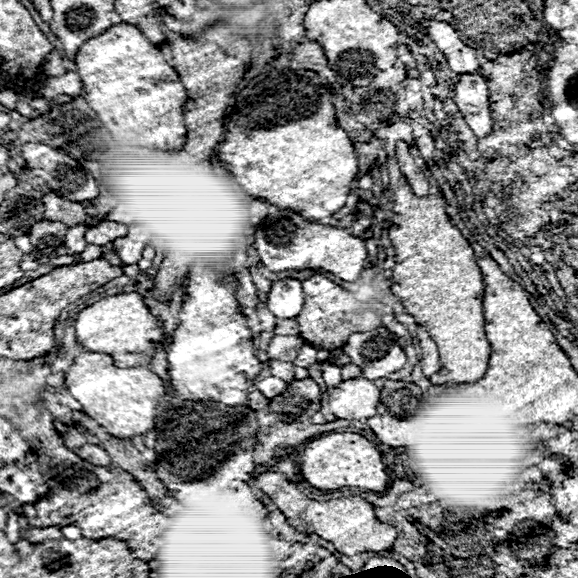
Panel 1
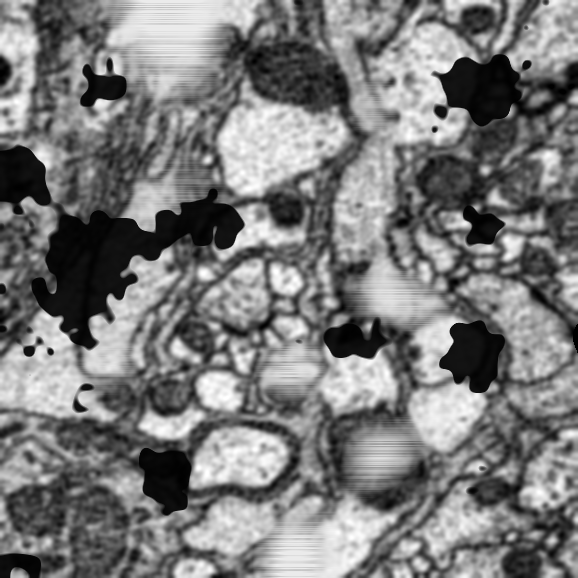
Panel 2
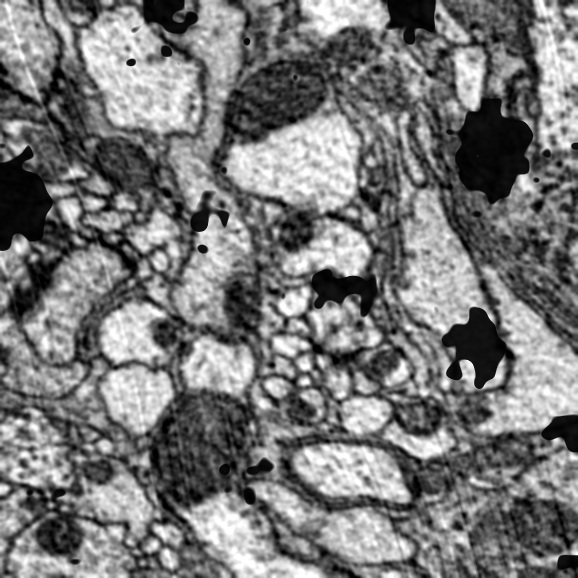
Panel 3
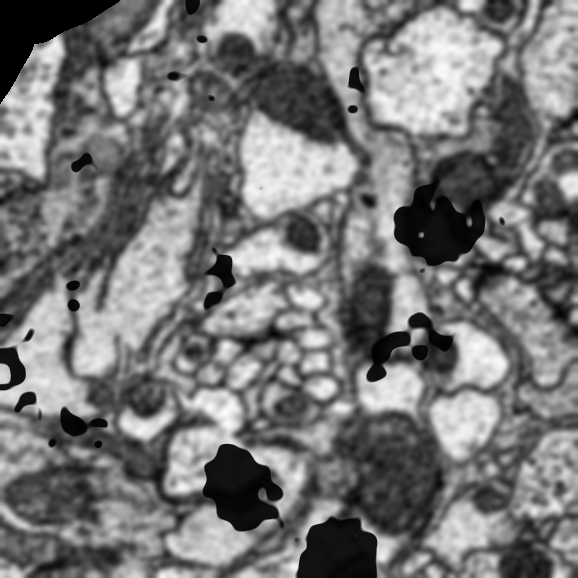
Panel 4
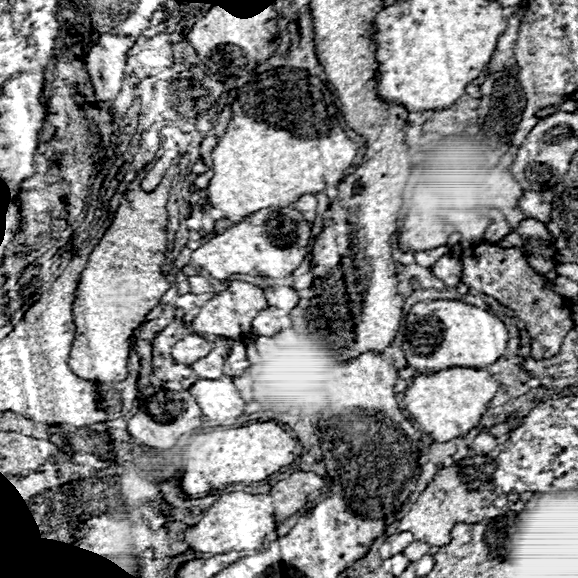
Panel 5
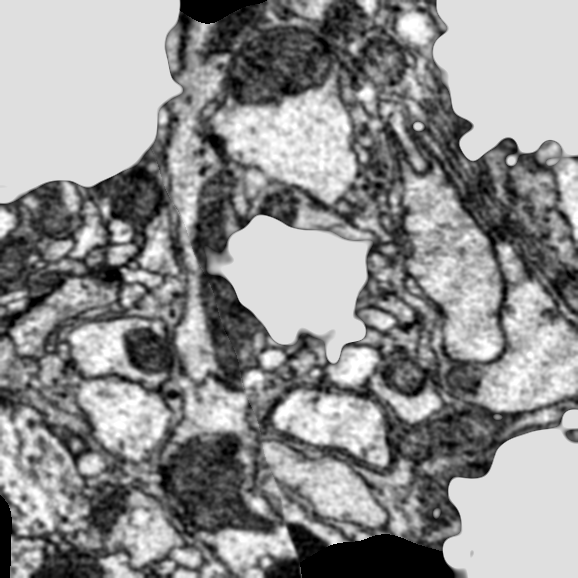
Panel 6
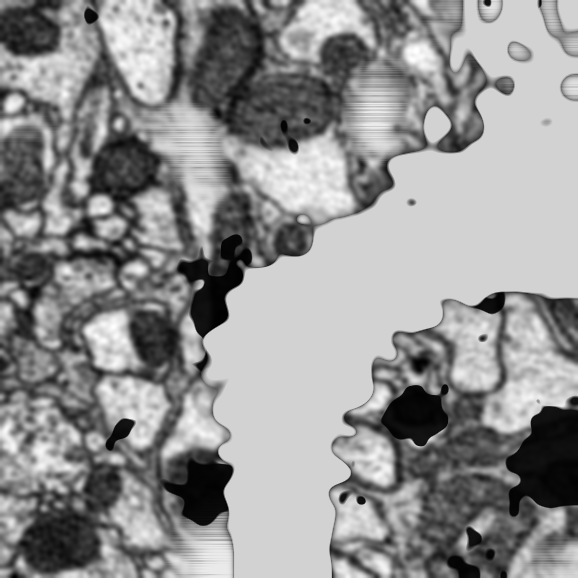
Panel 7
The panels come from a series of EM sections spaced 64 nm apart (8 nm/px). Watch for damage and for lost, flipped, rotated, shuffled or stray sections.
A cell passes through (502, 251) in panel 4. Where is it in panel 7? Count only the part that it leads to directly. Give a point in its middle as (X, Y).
(110, 230)

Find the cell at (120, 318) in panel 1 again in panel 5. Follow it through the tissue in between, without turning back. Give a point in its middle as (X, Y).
(441, 334)

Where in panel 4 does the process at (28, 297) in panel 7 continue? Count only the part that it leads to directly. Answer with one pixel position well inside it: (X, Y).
(576, 318)

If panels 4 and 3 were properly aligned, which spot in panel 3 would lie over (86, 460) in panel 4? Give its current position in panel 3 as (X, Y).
(491, 480)

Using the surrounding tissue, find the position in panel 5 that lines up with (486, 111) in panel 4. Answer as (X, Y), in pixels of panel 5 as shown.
(481, 90)

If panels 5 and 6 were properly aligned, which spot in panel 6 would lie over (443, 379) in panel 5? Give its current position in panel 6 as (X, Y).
(131, 390)

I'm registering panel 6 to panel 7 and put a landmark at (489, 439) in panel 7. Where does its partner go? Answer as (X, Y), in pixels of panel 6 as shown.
(485, 419)

